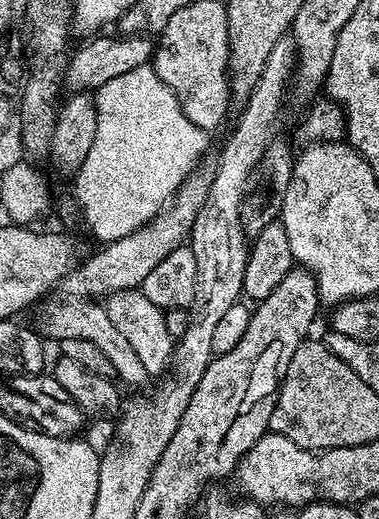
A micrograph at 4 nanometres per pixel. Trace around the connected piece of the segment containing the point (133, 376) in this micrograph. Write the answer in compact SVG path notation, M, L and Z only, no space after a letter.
M61 298L58 304L47 305L41 312L39 332L42 337L48 338L50 341L53 339L54 342L67 338L84 338L86 342L99 346L99 350L103 350L107 362L111 362L111 366L115 366L116 379L122 385L150 383L151 377L147 366L143 366L142 360L135 355L135 349L123 339L123 334L119 334L118 328L111 323L111 318L107 318L104 303L98 302L96 299Z

